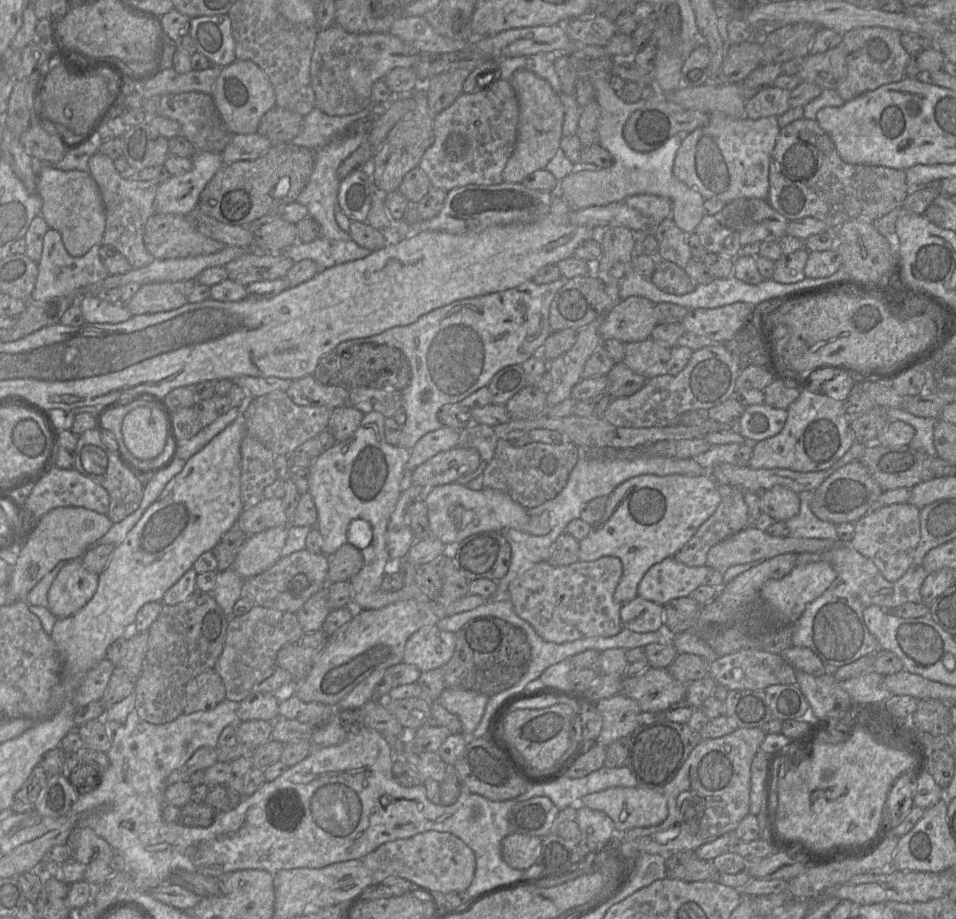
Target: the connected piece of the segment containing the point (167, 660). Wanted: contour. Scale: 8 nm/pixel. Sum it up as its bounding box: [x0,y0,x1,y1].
[135,590,230,724]

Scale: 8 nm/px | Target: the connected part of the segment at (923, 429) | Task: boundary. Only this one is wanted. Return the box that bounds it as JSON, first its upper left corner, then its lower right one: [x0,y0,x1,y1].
[887,408,937,457]

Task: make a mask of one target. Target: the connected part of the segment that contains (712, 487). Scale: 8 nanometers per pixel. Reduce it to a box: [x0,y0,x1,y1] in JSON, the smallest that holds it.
[579,473,721,605]

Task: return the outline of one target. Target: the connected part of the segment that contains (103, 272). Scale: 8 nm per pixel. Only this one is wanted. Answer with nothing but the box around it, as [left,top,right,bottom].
[30,229,109,301]

